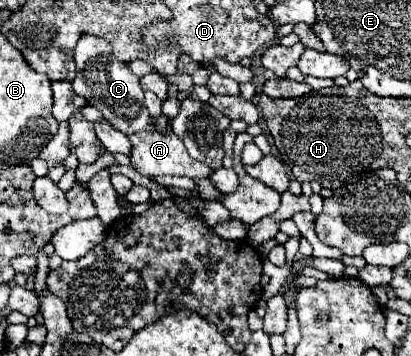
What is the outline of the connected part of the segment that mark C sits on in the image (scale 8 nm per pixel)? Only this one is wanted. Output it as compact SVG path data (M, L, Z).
M83 34L75 46L75 66L77 76L71 82L73 90L87 98L89 106L95 106L103 116L123 134L135 134L149 126L151 116L147 114L147 106L143 102L143 90L139 86L139 76L135 76L127 64L117 62L113 56L111 44L103 38L95 38L93 34Z

